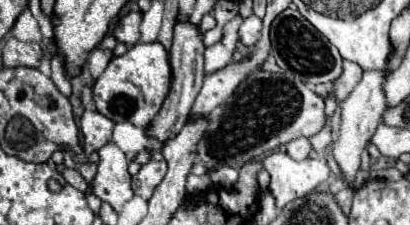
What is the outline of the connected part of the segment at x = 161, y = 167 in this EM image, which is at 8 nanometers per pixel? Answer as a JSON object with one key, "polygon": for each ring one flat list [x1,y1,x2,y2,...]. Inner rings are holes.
{"polygon":[[156,152,148,164,140,168,140,172,132,178,132,190,136,196,148,200,152,198,152,190,164,180,164,174,168,170,168,164,164,162,164,156]]}

